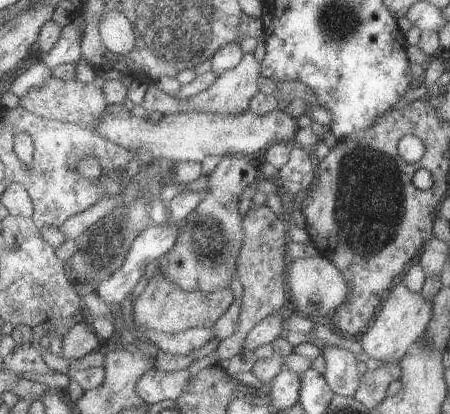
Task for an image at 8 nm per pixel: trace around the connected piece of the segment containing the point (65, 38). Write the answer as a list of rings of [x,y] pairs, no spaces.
[[[75,18],[70,24],[62,28],[62,37],[47,54],[39,55],[40,59],[52,71],[61,65],[77,64],[84,60],[82,42],[84,18]]]

